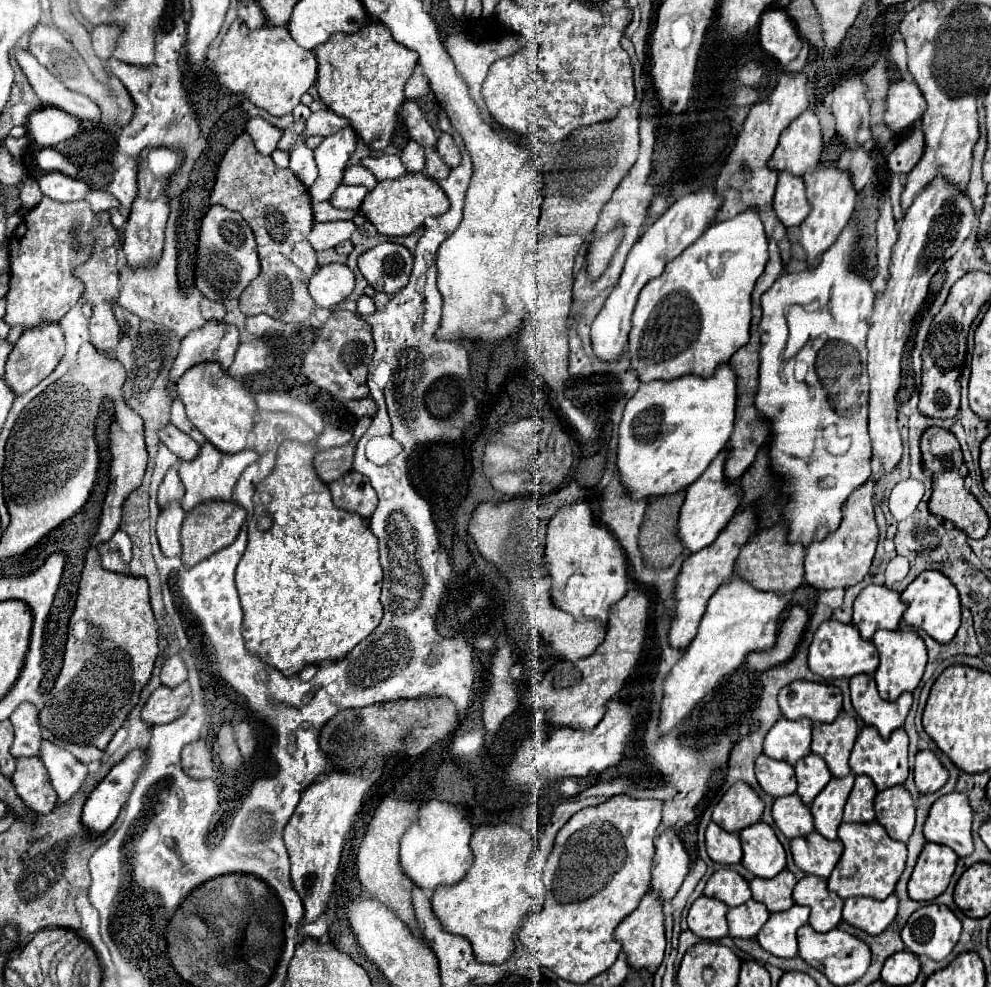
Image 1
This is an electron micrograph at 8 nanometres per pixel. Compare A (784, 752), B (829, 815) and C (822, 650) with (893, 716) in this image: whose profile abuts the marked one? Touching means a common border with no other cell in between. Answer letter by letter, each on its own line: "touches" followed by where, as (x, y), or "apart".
A: apart
B: apart
C: touches (861, 673)

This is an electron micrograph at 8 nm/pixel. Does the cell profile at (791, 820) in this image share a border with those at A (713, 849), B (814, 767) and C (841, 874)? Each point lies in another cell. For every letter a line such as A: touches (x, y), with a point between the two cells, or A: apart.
A: apart
B: touches (801, 800)
C: apart

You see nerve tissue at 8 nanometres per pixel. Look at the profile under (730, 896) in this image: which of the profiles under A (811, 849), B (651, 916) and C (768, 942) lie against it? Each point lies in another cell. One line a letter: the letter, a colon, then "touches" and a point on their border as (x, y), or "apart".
A: apart
B: apart
C: apart

